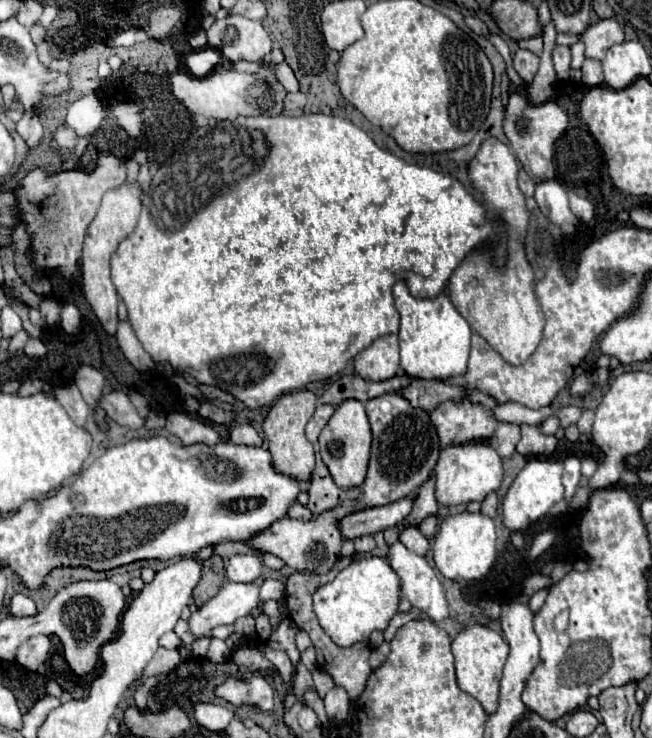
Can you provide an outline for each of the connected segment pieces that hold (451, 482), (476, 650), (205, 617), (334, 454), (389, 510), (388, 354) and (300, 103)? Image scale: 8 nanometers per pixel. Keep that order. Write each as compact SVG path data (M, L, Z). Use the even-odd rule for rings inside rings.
M449 444L441 450L441 458L435 466L435 498L439 504L457 506L473 500L483 500L489 492L497 490L503 480L503 460L489 444Z
M469 624L455 636L455 640L451 642L451 650L453 650L453 656L455 656L455 670L457 670L459 688L463 692L471 694L473 698L477 698L487 714L493 714L497 710L499 680L501 680L503 664L509 656L507 642L503 640L501 634L497 634L489 626Z
M225 582L223 588L207 604L195 610L189 618L189 632L195 636L211 636L211 630L221 624L233 624L237 618L259 608L259 586Z
M343 400L343 404L335 408L335 414L327 422L327 426L321 430L319 446L321 446L323 462L327 464L333 480L341 488L361 486L367 474L369 448L371 448L371 428L365 414L365 404L359 400Z
M415 494L405 496L403 500L397 500L387 506L377 506L377 508L355 512L341 522L341 532L345 538L357 538L363 534L383 532L385 528L401 524L409 516L413 502L415 502Z
M395 334L373 340L371 346L355 356L355 372L363 380L389 380L399 370L399 342Z
M295 92L295 94L287 94L285 96L285 102L283 102L283 106L285 106L285 110L301 110L303 106L305 106L305 94L303 92Z

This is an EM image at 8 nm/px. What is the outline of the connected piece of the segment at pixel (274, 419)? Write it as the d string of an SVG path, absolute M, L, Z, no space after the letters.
M297 390L297 392L283 394L265 416L263 432L267 436L267 442L269 442L267 446L273 456L273 466L277 472L299 480L307 480L311 476L315 468L315 452L311 442L305 438L305 424L313 416L315 404L317 404L317 396L311 390Z

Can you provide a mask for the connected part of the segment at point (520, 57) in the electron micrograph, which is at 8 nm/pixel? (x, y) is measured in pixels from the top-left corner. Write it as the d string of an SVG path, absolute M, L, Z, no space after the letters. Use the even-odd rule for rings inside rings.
M519 48L513 56L513 66L525 82L531 82L533 76L537 74L537 68L539 68L539 56L529 52L529 50Z

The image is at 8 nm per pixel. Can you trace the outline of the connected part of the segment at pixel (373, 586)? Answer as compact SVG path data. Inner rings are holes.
M361 558L343 568L333 582L321 586L313 594L313 606L321 628L339 646L353 646L355 642L367 642L375 630L385 630L391 618L397 614L401 594L401 580L385 558Z

